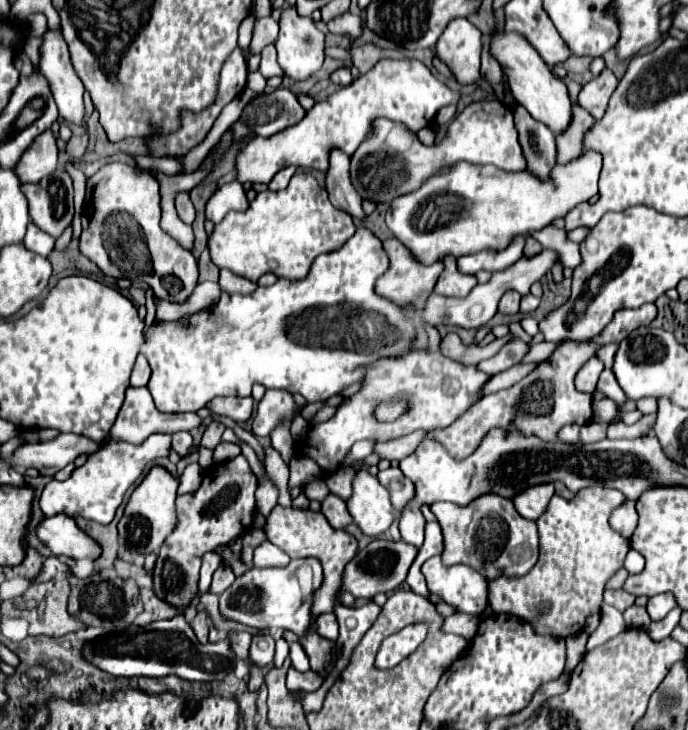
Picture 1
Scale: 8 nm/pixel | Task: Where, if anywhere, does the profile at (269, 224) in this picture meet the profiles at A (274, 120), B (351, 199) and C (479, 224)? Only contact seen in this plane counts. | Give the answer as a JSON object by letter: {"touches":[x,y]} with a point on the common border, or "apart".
{"A":"apart","B":{"touches":[335,206]},"C":"apart"}

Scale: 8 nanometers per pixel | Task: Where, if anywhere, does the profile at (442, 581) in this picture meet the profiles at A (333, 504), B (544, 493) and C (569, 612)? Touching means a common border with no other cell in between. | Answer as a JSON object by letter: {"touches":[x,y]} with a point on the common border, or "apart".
{"A":"apart","B":"apart","C":{"touches":[486,598]}}

